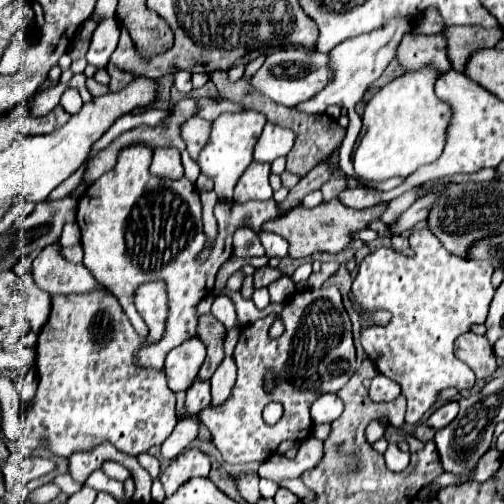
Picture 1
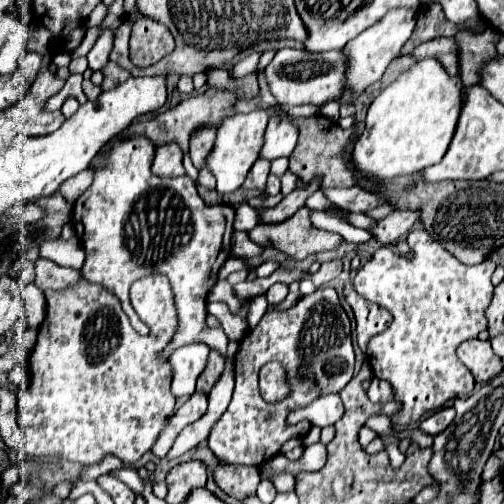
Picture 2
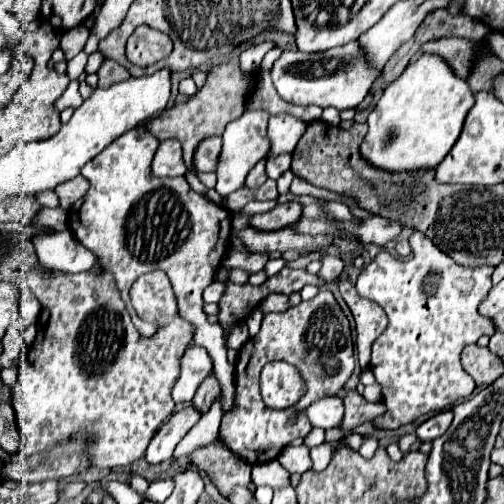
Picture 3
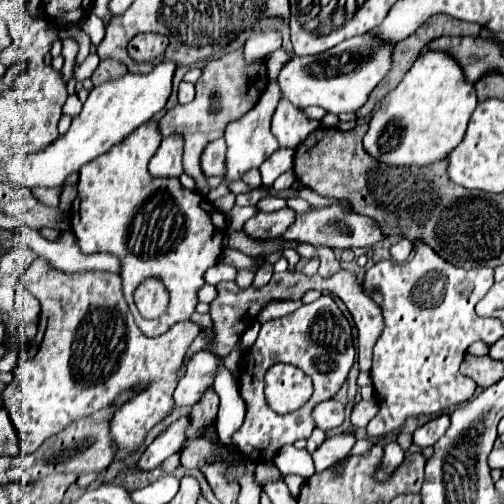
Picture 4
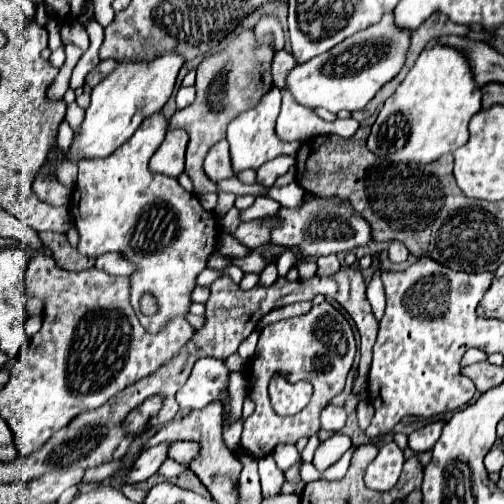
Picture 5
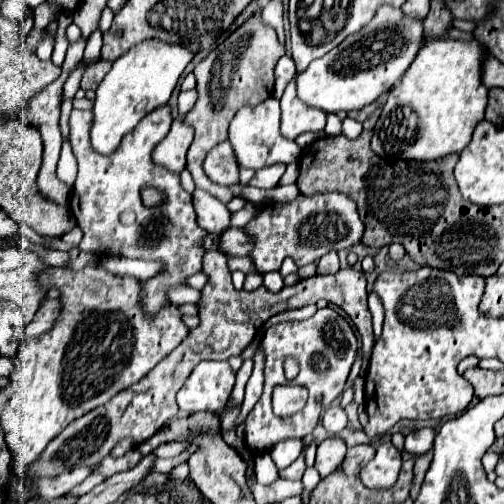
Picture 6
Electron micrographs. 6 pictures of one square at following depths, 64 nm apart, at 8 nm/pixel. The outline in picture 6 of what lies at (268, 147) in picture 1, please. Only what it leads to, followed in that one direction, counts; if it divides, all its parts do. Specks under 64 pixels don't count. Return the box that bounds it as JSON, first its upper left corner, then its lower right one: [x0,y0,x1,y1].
[280,80,326,140]

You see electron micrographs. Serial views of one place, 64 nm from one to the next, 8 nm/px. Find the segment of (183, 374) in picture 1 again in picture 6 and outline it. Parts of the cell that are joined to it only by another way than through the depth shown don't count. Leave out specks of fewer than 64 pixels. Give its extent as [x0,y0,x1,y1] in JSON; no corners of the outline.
[178,362,236,414]

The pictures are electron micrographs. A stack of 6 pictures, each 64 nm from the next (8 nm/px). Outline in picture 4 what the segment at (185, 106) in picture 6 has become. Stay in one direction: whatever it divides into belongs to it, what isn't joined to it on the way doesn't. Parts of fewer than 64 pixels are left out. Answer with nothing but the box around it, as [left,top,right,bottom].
[178,82,194,104]

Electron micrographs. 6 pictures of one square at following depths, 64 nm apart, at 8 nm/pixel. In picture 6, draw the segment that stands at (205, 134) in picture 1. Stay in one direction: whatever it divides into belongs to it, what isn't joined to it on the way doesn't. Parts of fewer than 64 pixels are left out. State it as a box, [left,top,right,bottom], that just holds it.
[204,142,238,186]

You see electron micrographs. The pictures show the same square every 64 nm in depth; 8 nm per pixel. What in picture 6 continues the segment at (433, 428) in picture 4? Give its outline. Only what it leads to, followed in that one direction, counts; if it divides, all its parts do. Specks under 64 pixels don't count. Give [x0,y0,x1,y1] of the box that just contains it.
[404,428,434,456]

